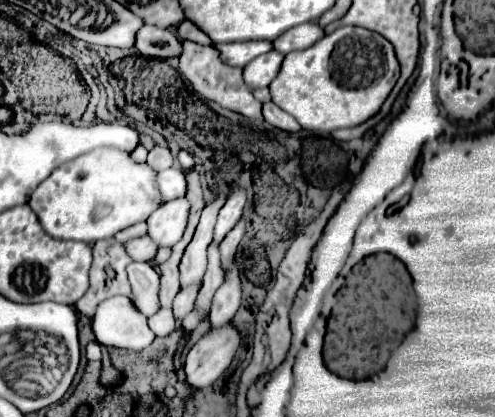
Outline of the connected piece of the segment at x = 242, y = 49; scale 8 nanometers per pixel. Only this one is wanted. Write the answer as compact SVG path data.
M242 41L242 43L228 43L228 45L218 45L222 49L222 59L228 65L236 67L246 67L252 59L272 51L272 41Z

